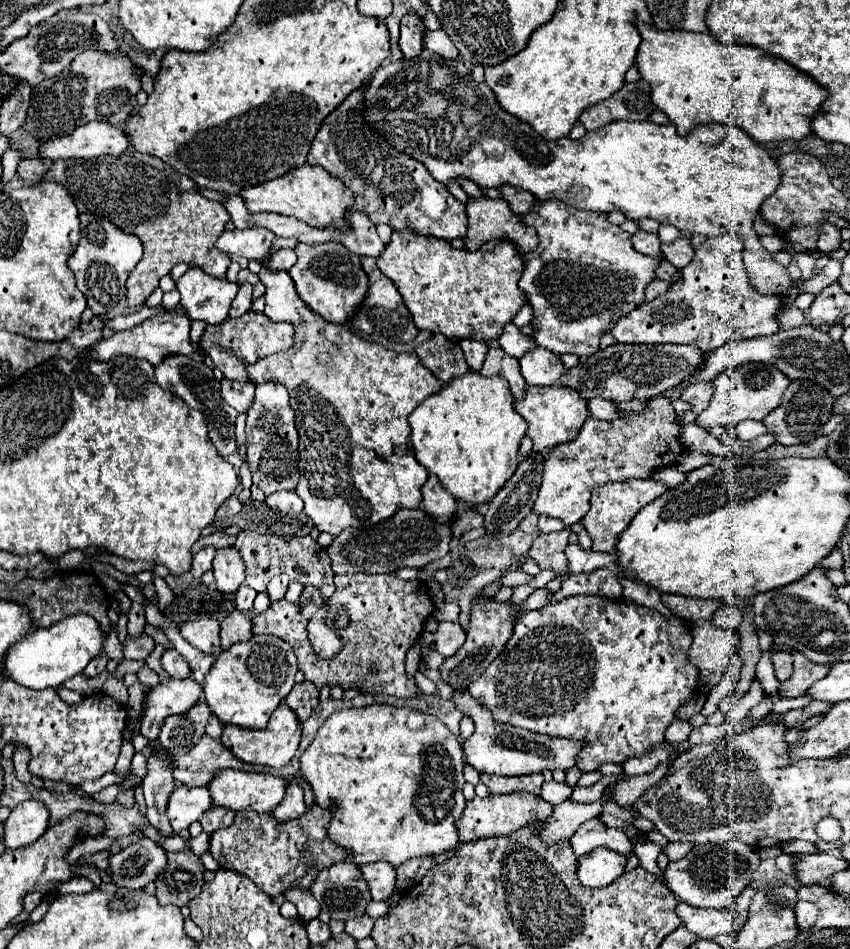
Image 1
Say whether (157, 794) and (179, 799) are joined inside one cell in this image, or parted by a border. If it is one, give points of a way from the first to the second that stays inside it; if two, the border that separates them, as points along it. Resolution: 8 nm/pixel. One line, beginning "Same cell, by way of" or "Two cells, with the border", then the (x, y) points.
Two cells, with the border (175, 787), (174, 790), (172, 790), (170, 797), (168, 798), (166, 806), (166, 816), (167, 819), (170, 821), (171, 827), (174, 829), (175, 833)

